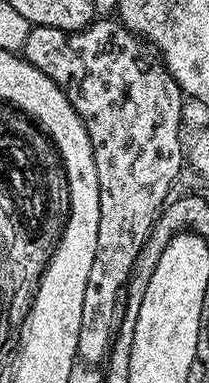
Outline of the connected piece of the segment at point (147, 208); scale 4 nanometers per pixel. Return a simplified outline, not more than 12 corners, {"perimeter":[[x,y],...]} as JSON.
{"perimeter":[[117,19],[21,52],[82,116],[100,183],[78,357],[184,166],[180,86]]}

